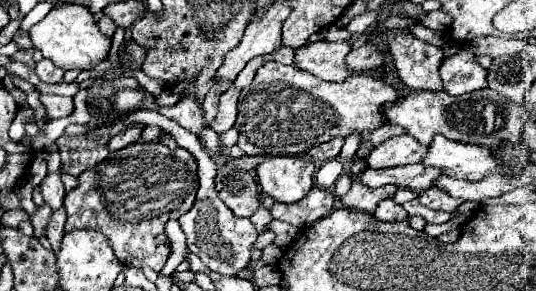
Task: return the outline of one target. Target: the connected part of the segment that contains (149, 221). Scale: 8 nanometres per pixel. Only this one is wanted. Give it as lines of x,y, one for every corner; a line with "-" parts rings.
135,142
117,152
111,152
107,160
79,174
77,180
79,184
65,194
65,210
67,210
65,232
75,228
101,230
105,236
109,236
117,258
125,266
135,266
135,268
149,266
155,272
161,272
171,252
169,240
163,232
165,222
169,218
179,218
181,214
191,210
195,202
199,182
197,182
197,160
193,158
193,154
189,154
185,148
171,150
161,142

